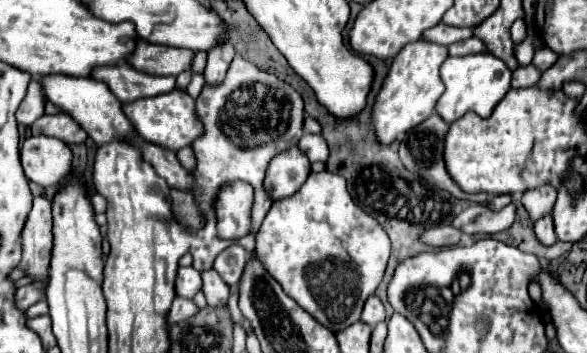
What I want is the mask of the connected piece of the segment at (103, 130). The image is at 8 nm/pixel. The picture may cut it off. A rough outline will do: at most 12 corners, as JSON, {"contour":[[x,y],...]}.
{"contour":[[39,77],[47,99],[97,145],[133,131],[121,101],[91,77]]}

